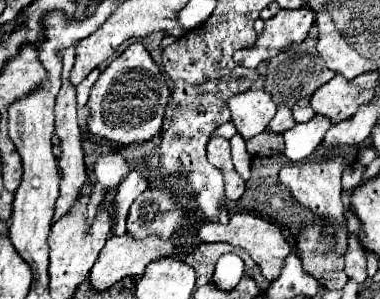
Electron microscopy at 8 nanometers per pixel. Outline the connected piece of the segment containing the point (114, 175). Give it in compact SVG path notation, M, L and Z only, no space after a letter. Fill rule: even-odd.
M109 153L105 157L99 157L93 167L95 183L93 193L87 205L87 229L91 227L91 221L95 219L95 213L99 205L105 201L105 197L119 187L119 183L129 175L129 165L119 153Z

